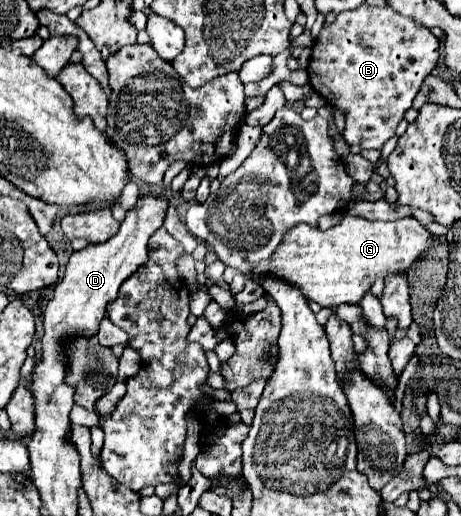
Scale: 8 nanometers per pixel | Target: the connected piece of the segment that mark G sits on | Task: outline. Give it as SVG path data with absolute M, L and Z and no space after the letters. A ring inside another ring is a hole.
M344 215L342 221L326 231L322 229L312 229L304 223L292 227L290 231L284 233L282 243L276 247L276 251L270 255L270 259L260 261L254 269L256 277L272 275L276 279L286 281L292 287L298 287L302 295L308 301L316 301L320 307L338 307L342 303L356 305L364 297L364 293L372 287L374 279L380 277L384 279L390 273L404 273L408 267L420 257L424 249L432 245L432 235L414 219L414 217L404 217L398 221L368 221L364 217L354 217L354 215Z

